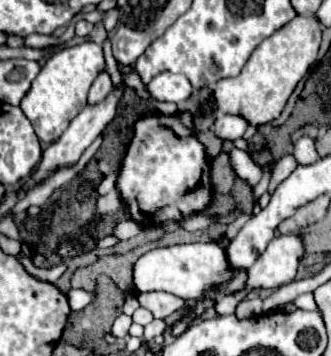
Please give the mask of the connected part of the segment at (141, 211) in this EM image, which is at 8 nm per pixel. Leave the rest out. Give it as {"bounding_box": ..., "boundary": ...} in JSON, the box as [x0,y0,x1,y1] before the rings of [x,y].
{"bounding_box":[116,111,212,229],"boundary":[[[178,111],[174,115],[152,113],[134,121],[132,137],[116,179],[116,191],[132,221],[146,229],[158,227],[170,219],[182,221],[212,205],[208,155],[198,139],[190,111]]]}

